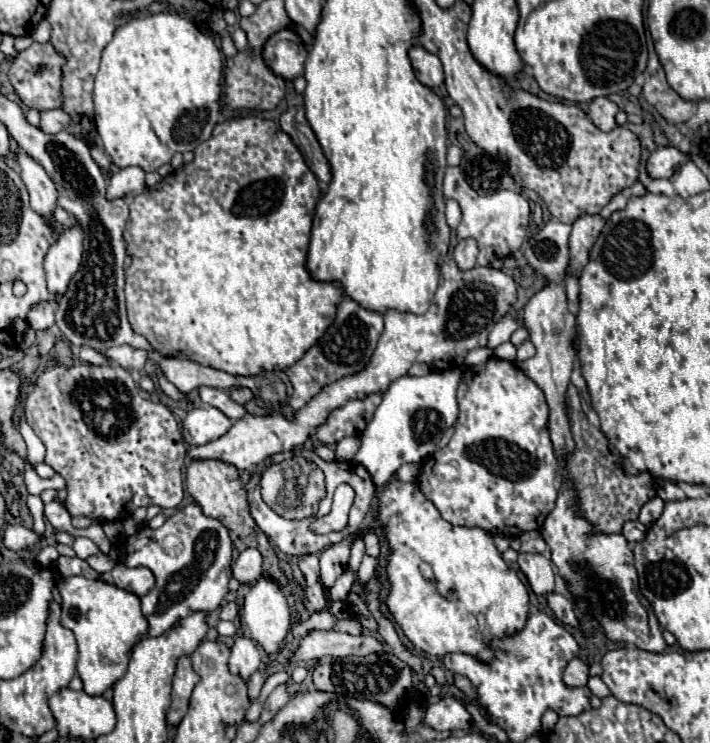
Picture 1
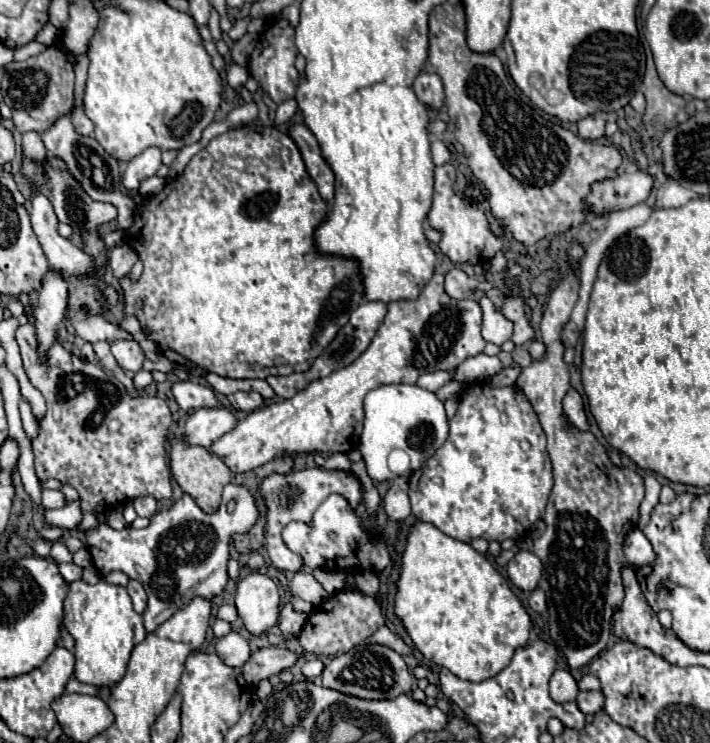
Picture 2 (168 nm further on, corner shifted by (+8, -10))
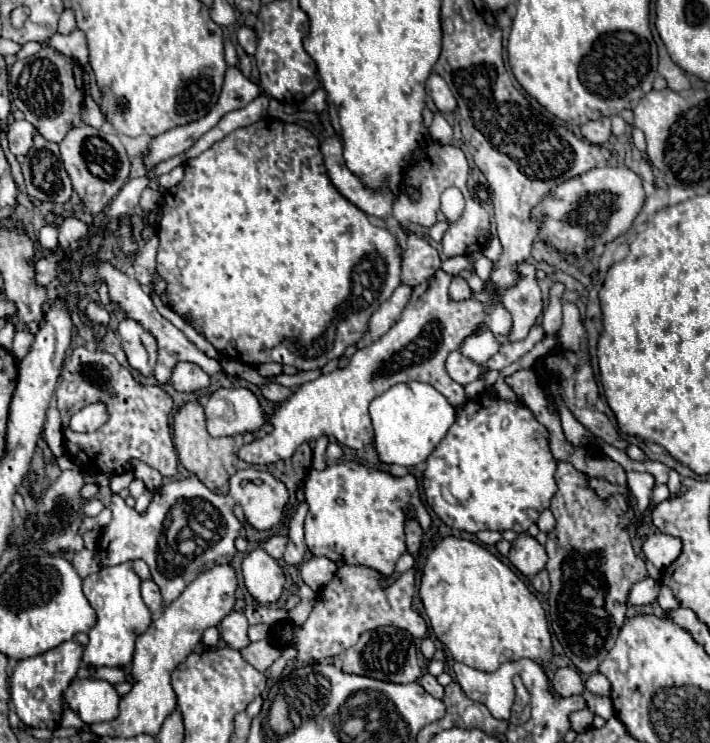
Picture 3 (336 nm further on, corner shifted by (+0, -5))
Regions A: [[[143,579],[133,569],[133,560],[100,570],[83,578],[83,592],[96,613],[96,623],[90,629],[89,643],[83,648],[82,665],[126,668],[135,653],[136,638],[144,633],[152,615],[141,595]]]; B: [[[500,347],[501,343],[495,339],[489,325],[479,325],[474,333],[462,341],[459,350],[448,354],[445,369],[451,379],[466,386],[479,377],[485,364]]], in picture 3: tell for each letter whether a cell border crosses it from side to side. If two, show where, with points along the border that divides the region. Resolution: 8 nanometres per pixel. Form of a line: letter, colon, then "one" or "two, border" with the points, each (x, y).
A: one
B: two, border (458, 351), (471, 360), (483, 367)

